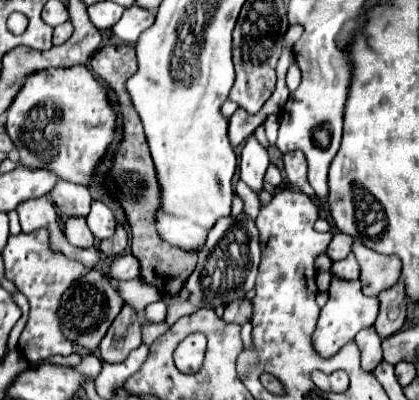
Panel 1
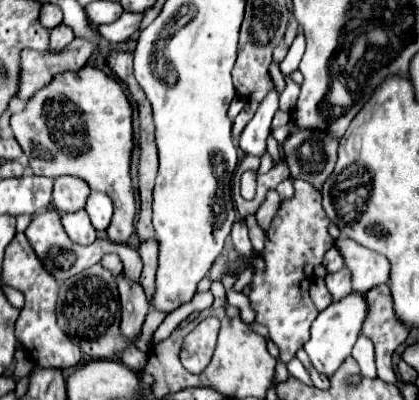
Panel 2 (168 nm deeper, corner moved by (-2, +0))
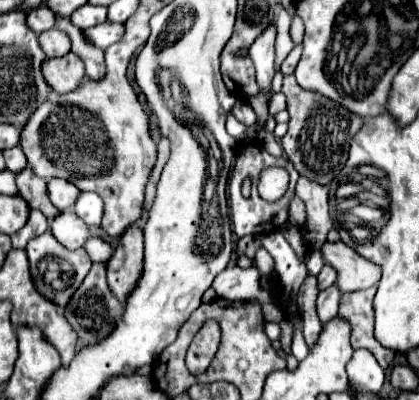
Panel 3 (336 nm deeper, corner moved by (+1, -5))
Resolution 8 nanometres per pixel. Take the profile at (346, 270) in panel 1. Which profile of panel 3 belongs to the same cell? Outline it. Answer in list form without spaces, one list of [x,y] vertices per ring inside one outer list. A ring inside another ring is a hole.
[[[336,285],[320,291],[318,295],[318,319],[324,325],[326,321],[334,319],[338,315],[338,303],[340,303],[340,291]]]

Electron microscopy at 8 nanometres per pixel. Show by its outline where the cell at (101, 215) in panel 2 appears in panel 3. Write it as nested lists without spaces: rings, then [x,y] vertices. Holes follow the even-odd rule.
[[[80,193],[74,205],[74,213],[88,225],[88,227],[98,227],[102,221],[104,213],[104,203],[98,193]]]

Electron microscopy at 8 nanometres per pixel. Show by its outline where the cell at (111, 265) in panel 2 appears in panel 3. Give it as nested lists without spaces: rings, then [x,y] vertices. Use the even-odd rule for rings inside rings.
[[[92,235],[90,237],[90,241],[86,241],[86,245],[84,245],[84,249],[86,249],[86,253],[90,255],[90,259],[92,261],[108,261],[110,257],[112,257],[112,247],[102,239],[102,237],[98,237],[98,235]]]

